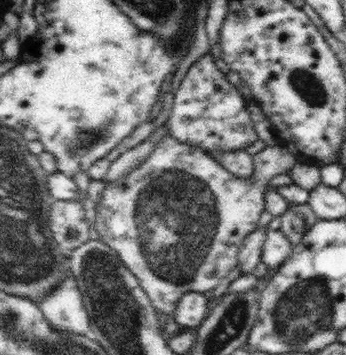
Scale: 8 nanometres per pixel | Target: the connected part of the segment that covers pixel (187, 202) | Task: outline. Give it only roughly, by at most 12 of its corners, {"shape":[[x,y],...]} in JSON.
{"shape":[[168,136],[106,182],[95,229],[174,319],[237,266],[278,142],[250,180]]}

